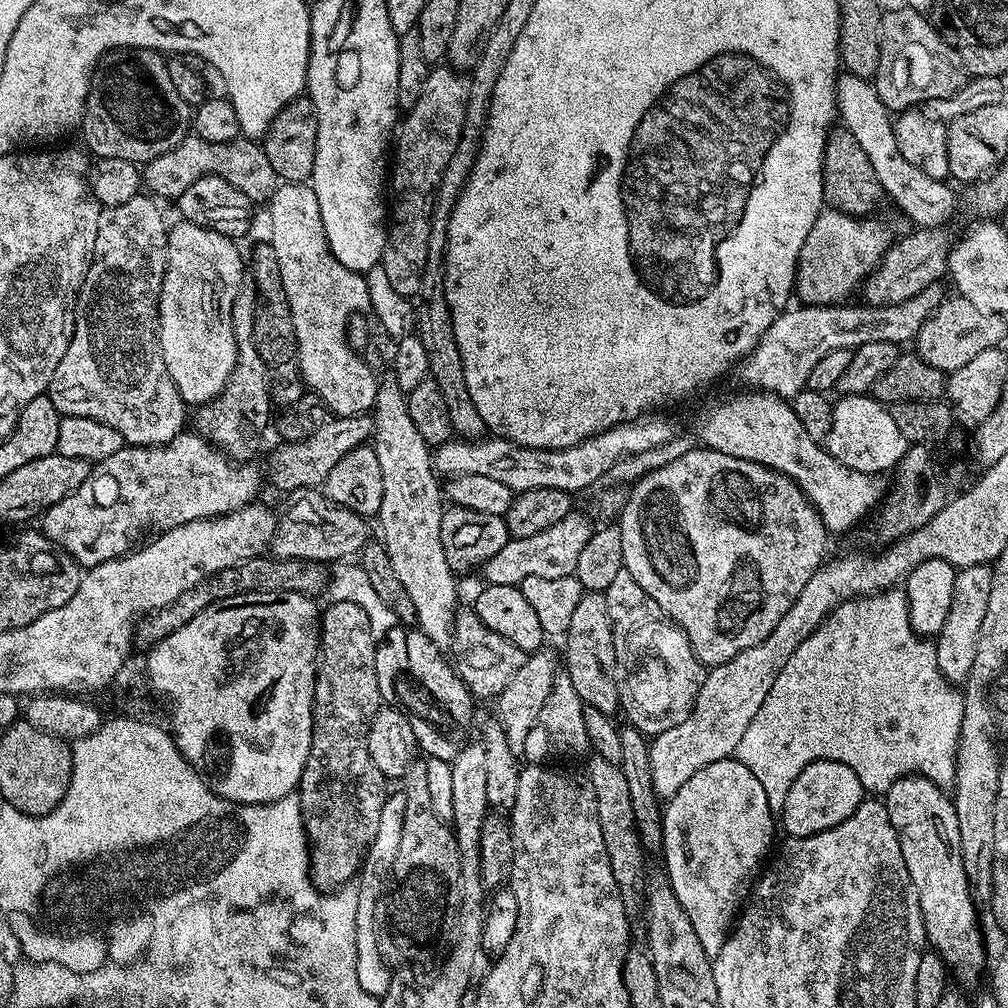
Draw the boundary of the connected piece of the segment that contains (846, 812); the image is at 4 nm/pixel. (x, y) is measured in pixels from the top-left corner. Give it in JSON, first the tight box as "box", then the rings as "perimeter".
{"box":[780,760,866,837],"perimeter":[[[815,760],[798,774],[786,796],[786,806],[780,813],[781,827],[788,836],[812,837],[822,830],[832,829],[846,820],[866,798],[858,774],[842,762]]]}

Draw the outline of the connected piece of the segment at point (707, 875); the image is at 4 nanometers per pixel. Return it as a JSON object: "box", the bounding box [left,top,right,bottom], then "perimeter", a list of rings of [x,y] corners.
{"box":[662,758,778,958],"perimeter":[[[729,758],[710,762],[710,766],[698,770],[692,775],[690,782],[686,782],[686,786],[682,786],[682,790],[678,790],[678,794],[667,801],[663,814],[662,851],[666,856],[668,881],[672,883],[682,910],[686,910],[690,918],[690,926],[694,926],[694,934],[698,934],[698,942],[702,942],[702,950],[710,958],[715,958],[734,927],[738,909],[745,903],[758,879],[762,868],[760,860],[769,859],[772,835],[776,830],[778,832],[770,802],[766,802],[766,790],[762,790],[762,782],[758,782],[758,778],[750,774],[741,760]]]}

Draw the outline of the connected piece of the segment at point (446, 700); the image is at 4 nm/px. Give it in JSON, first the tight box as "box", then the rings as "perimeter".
{"box":[376,626,474,762],"perimeter":[[[397,626],[379,637],[376,669],[381,701],[406,714],[419,751],[425,757],[451,762],[470,743],[474,697],[444,655],[419,627]]]}

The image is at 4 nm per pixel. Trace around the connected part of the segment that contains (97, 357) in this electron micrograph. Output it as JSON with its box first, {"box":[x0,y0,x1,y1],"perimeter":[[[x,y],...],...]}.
{"box":[46,194,186,448],"perimeter":[[[139,194],[128,202],[101,211],[92,260],[74,305],[76,329],[46,393],[61,417],[94,418],[120,432],[129,445],[142,448],[163,446],[186,428],[186,405],[166,370],[160,349],[160,283],[164,281],[169,225],[164,224],[164,216],[155,203],[159,204],[151,195]]]}

